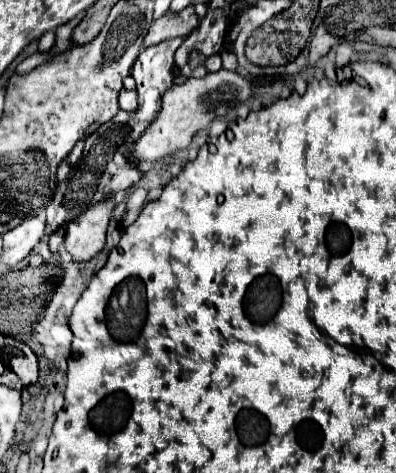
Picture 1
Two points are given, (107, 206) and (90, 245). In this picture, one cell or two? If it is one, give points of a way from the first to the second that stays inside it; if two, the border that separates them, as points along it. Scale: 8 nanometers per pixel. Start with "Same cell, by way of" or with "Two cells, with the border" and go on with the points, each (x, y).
Same cell, by way of (103, 226)

